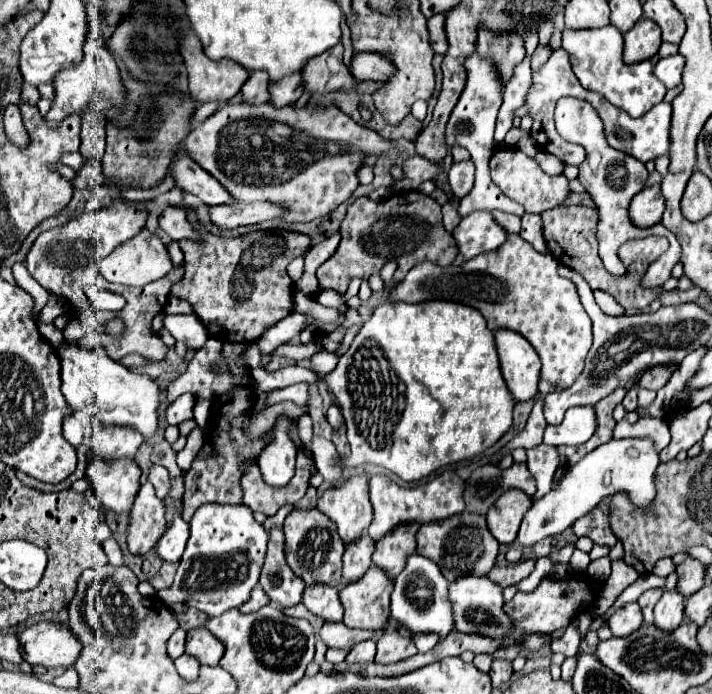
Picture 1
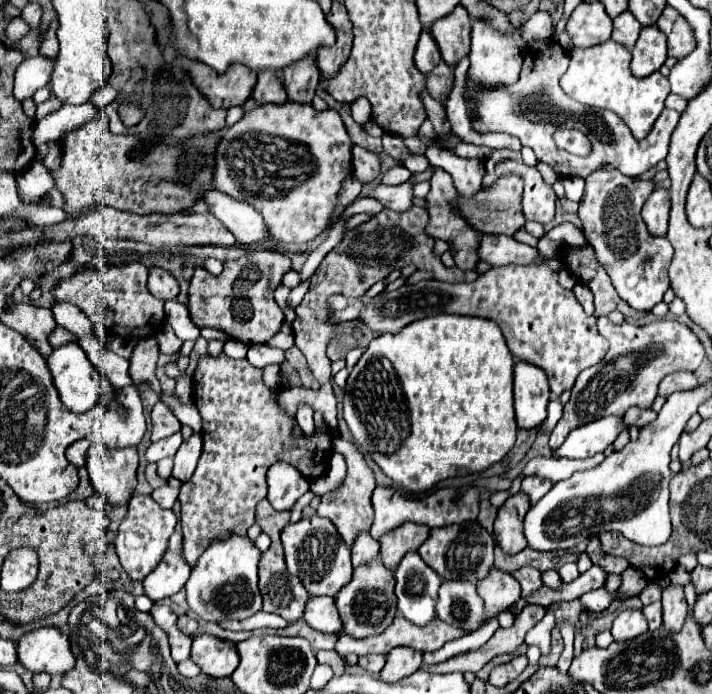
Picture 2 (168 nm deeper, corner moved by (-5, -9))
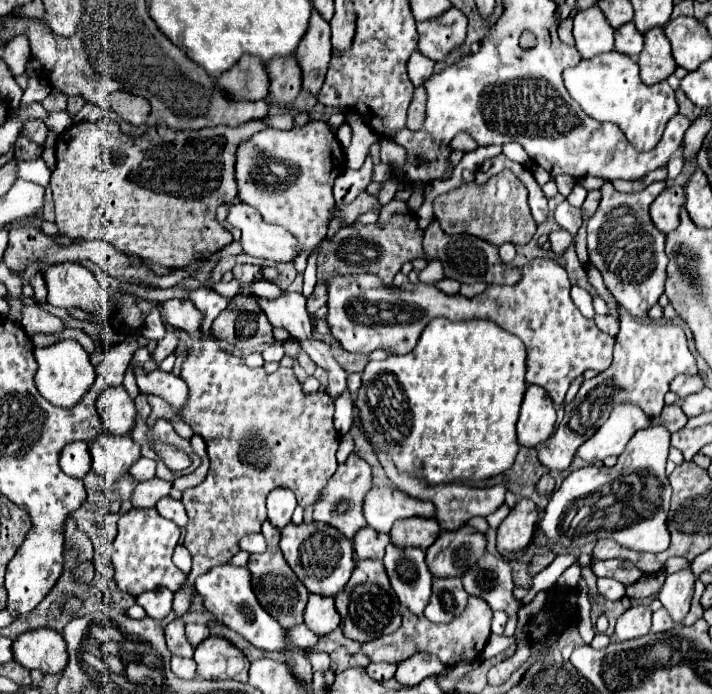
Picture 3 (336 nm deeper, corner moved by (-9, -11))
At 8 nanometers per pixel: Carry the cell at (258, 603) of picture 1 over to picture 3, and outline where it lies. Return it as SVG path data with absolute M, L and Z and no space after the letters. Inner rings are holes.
M300 624L300 626L296 626L296 628L290 628L288 630L288 638L292 640L292 644L296 644L296 646L300 646L300 648L314 648L316 644L318 644L318 636L314 636L304 624Z

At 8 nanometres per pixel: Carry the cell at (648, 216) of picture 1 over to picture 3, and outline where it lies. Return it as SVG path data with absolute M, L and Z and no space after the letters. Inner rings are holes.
M682 186L666 188L650 206L650 218L660 232L672 232L678 226L680 208L684 206L686 192Z

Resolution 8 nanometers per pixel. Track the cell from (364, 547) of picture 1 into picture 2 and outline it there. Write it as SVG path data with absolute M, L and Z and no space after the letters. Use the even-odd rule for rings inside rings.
M368 532L360 534L352 546L352 566L358 568L360 564L368 564L380 554L380 544Z

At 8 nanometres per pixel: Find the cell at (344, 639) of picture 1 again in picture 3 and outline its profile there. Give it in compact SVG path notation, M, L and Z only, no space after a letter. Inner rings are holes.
M472 596L468 600L462 616L458 616L456 620L452 620L448 624L432 624L424 616L416 616L408 610L402 614L402 620L404 620L402 626L394 634L388 634L388 636L382 636L382 638L362 644L362 652L366 652L372 662L400 664L416 652L426 652L426 654L438 656L444 662L444 666L454 666L462 660L468 660L468 662L478 660L478 656L482 654L482 650L488 642L488 636L490 636L492 610L484 604L484 600L476 600Z

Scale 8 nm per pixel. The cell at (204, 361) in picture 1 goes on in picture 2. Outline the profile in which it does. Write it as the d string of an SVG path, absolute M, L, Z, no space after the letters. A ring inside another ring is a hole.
M158 400L154 404L152 424L154 424L152 440L160 440L160 438L166 438L166 436L178 432L178 418L174 416L174 412L162 400Z

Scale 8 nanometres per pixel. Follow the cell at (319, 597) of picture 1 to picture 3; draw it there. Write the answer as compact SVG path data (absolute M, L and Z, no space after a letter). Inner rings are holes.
M310 594L304 610L304 624L318 636L330 634L340 624L340 614L334 608L334 598Z

